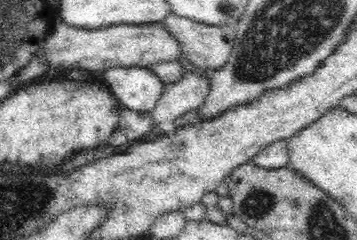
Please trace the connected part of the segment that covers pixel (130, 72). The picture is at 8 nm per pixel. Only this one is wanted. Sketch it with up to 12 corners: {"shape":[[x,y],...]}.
{"shape":[[114,67],[103,79],[122,107],[150,112],[164,83],[147,67]]}

